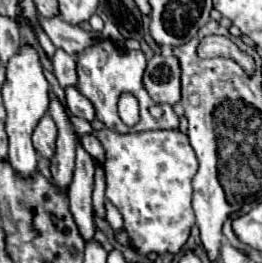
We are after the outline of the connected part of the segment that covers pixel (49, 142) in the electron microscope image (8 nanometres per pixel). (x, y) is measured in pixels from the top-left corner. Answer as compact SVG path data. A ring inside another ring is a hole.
M46 113L42 119L40 119L40 123L38 123L38 127L36 127L36 131L34 131L34 135L32 135L32 139L34 139L34 149L42 155L42 157L46 157L46 159L52 159L52 155L54 155L54 151L56 151L56 125L54 125L54 121L52 121L52 117Z

